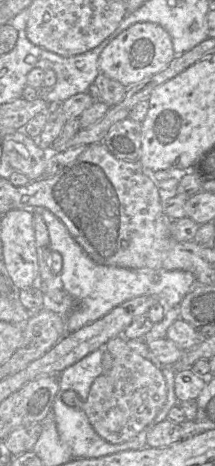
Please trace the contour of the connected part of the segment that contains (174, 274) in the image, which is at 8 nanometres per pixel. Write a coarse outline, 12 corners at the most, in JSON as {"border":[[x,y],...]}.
{"border":[[38,211],[58,283],[76,300],[66,333],[143,295],[164,312],[197,284],[182,270],[128,269],[93,262],[63,222]]}

